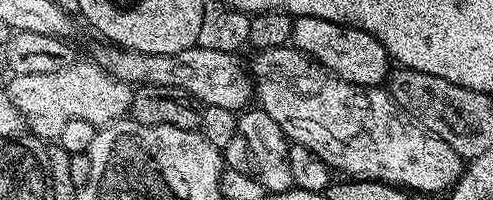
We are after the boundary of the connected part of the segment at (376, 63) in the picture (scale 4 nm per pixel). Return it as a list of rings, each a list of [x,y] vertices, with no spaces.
[[[298,16],[291,24],[291,43],[295,50],[319,66],[358,87],[382,88],[389,79],[389,56],[377,41],[369,33],[352,27],[342,27],[333,21],[325,21],[321,17]]]

